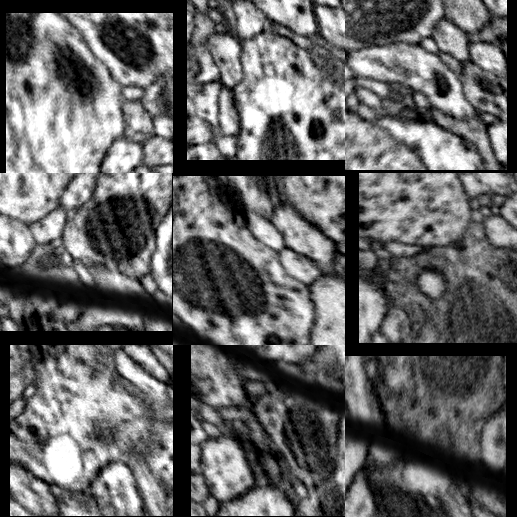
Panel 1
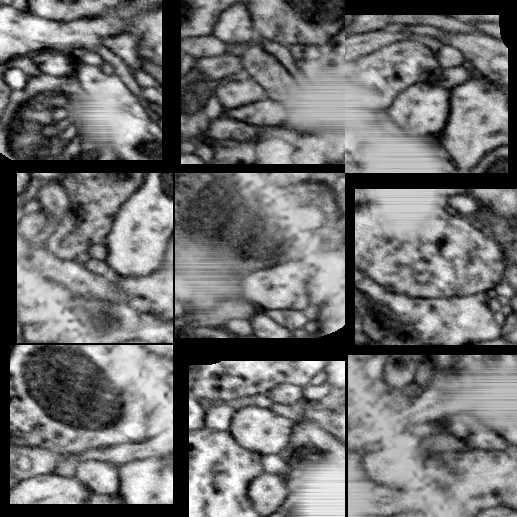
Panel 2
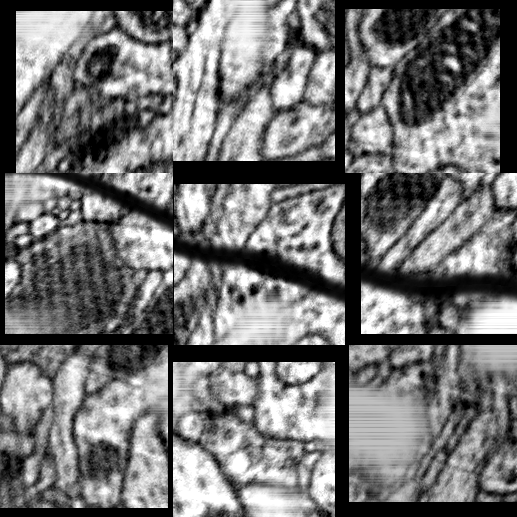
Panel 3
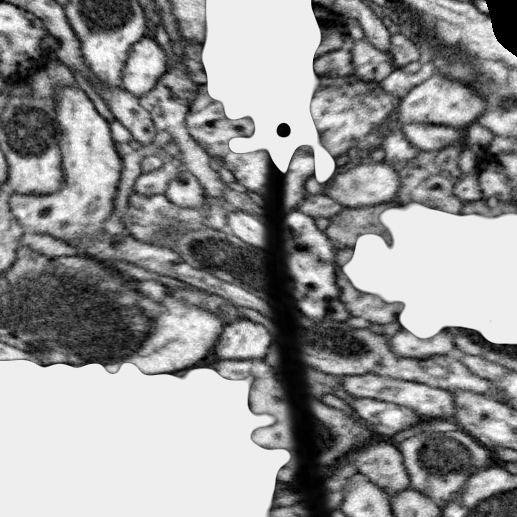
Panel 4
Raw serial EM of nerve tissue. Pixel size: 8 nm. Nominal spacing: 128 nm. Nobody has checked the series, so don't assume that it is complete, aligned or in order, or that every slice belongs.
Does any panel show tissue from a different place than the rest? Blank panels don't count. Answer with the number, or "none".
none

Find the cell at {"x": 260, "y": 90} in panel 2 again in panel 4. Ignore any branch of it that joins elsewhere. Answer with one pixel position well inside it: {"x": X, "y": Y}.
{"x": 429, "y": 402}

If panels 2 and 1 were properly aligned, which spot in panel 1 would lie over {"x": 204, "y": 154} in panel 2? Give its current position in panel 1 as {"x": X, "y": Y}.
{"x": 245, "y": 35}

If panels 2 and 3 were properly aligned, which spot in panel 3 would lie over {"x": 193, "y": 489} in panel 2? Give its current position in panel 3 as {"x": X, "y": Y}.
{"x": 467, "y": 126}

